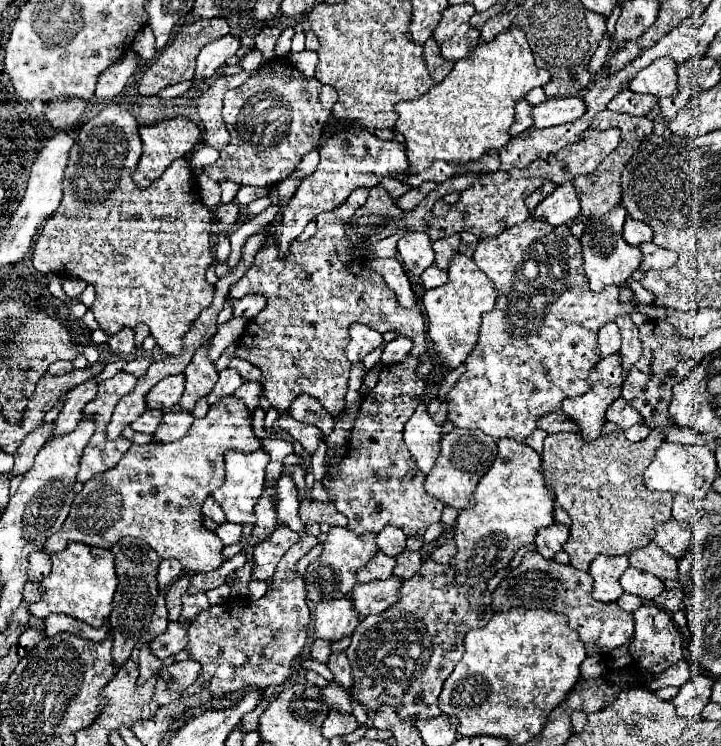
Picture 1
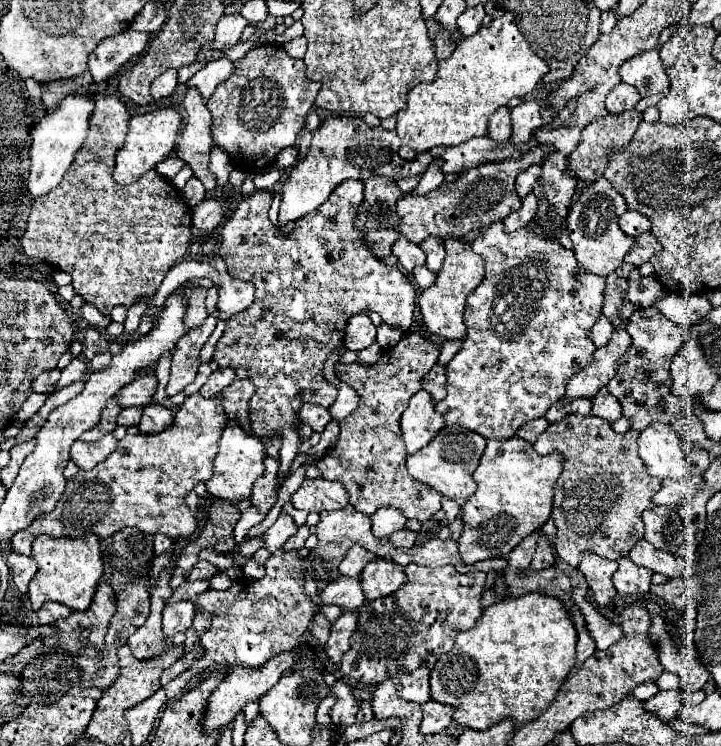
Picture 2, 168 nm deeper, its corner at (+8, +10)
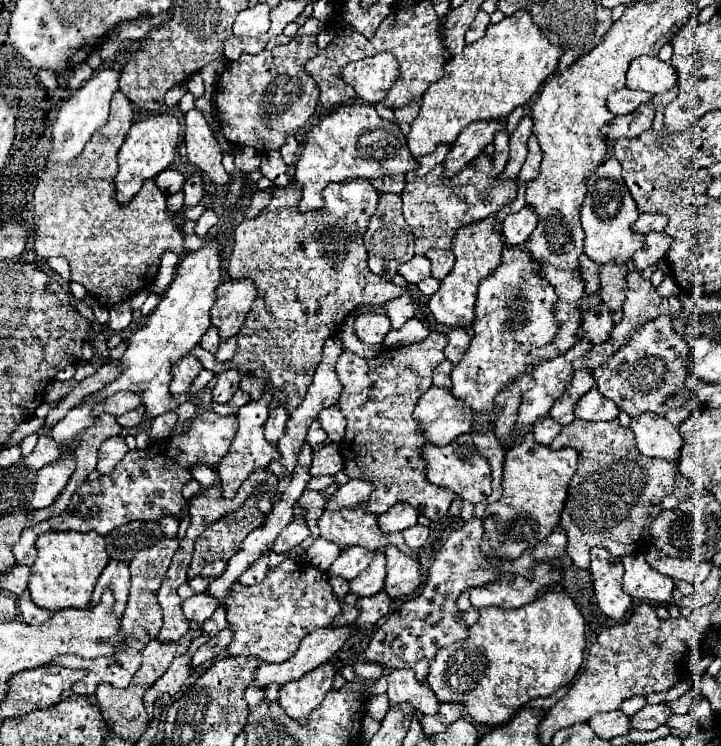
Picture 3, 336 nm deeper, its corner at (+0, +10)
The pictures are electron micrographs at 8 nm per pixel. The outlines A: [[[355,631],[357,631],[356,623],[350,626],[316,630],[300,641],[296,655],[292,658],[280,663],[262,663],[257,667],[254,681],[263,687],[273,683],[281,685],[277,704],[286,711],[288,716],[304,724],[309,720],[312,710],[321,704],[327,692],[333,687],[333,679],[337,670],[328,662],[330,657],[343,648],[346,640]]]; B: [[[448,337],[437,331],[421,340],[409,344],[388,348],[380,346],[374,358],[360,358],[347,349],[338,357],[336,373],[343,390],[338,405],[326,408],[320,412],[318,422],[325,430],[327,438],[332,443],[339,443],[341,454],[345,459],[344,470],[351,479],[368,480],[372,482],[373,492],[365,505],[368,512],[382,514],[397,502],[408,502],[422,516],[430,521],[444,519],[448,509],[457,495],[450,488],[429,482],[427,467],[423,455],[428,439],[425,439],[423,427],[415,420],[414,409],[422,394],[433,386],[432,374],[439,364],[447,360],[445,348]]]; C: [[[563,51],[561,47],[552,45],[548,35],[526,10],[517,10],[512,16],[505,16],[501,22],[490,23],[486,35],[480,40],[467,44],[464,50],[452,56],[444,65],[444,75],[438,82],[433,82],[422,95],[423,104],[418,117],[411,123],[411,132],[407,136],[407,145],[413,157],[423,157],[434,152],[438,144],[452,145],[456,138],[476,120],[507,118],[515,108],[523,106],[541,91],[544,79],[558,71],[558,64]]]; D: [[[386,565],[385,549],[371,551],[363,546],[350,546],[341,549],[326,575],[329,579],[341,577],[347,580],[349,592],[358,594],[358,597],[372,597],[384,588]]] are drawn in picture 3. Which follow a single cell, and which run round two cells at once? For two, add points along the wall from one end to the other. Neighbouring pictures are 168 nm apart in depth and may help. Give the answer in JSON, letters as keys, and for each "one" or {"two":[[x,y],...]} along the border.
{"A":{"two":[[328,663],[321,663],[298,679],[281,685]]},"B":{"two":[[337,405],[346,421],[343,438],[340,443]]},"C":"one","D":{"two":[[375,551],[374,557],[365,569],[348,582]]}}

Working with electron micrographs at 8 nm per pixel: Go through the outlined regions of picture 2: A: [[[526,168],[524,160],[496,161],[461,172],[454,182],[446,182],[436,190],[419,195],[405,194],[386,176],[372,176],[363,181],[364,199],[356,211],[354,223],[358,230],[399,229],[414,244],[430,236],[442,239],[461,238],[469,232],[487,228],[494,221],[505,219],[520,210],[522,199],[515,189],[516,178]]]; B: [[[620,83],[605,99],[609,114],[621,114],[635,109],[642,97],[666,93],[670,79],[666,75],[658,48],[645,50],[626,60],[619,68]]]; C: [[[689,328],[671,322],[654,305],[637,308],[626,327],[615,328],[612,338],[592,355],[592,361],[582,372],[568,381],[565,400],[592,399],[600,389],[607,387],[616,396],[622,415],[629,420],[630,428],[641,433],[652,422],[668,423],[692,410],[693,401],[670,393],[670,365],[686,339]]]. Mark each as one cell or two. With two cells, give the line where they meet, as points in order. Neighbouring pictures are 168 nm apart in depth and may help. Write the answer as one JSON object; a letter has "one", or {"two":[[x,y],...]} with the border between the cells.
{"A":{"two":[[405,195],[395,204],[396,211],[400,216],[399,228]]},"B":{"two":[[620,81],[631,84],[642,96]]},"C":{"two":[[625,327],[631,344],[621,356],[619,368],[607,382],[607,386]]}}

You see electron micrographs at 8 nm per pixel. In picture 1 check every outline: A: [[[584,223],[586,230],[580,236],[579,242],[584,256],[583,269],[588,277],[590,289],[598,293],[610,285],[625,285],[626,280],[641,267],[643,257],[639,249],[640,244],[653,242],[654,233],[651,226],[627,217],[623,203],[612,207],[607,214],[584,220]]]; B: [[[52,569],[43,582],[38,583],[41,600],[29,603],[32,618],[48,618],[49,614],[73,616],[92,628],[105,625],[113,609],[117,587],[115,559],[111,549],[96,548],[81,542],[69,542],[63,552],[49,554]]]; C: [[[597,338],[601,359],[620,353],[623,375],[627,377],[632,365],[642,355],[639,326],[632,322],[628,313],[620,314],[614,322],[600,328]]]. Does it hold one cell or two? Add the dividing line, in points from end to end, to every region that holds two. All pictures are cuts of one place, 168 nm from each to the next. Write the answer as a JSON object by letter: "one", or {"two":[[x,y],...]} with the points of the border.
{"A":{"two":[[627,217],[623,223],[622,236],[629,243],[638,247]]},"B":"one","C":{"two":[[615,320],[620,333],[619,352]]}}

